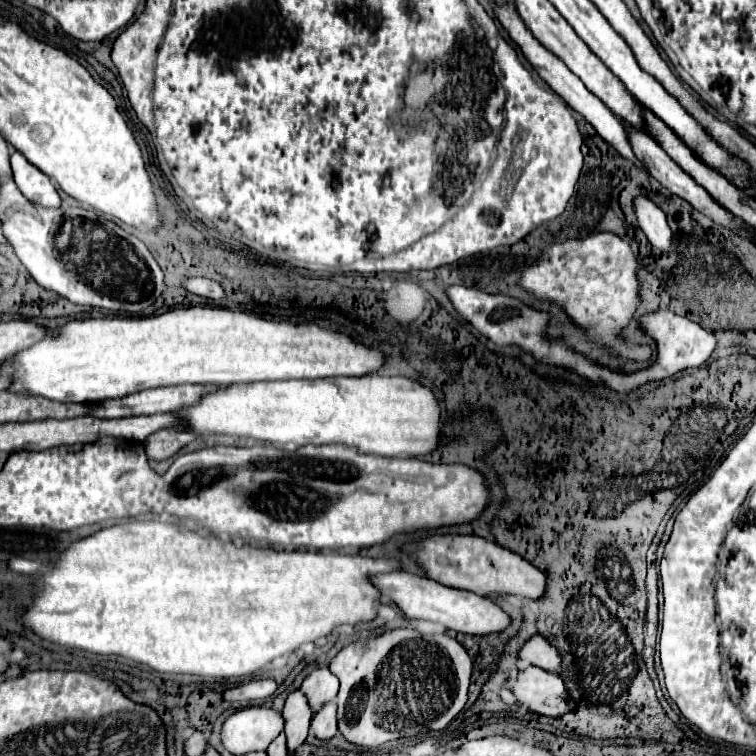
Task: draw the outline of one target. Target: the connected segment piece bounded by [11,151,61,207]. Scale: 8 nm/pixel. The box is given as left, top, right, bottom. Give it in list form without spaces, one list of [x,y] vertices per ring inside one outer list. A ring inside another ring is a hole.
[[[21,153],[11,155],[11,169],[13,169],[13,179],[19,187],[19,191],[29,197],[31,201],[43,205],[43,207],[59,207],[61,199],[51,183],[51,179],[39,171],[35,165],[31,165]]]

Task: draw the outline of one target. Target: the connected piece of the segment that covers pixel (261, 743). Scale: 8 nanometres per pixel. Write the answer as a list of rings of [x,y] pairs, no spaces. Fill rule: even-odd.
[[[247,707],[229,715],[223,723],[223,745],[233,755],[245,755],[251,751],[267,751],[269,743],[283,731],[283,715],[269,707]]]

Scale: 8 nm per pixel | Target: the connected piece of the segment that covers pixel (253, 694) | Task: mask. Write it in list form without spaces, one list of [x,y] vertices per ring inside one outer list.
[[[253,679],[249,683],[223,691],[221,697],[223,701],[257,701],[257,699],[271,697],[275,689],[277,689],[277,683],[273,679]]]

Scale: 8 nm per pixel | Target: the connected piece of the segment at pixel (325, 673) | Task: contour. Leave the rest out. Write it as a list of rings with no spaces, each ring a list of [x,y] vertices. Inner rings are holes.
[[[317,667],[305,677],[299,691],[303,691],[313,713],[317,713],[325,703],[335,699],[339,691],[339,679],[327,667]]]

